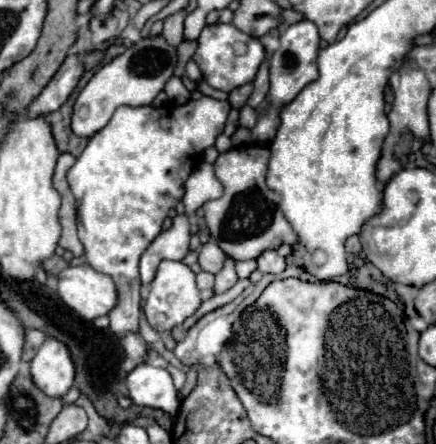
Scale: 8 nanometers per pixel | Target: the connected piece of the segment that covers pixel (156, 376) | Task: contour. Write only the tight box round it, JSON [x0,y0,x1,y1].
[125,364,181,416]

